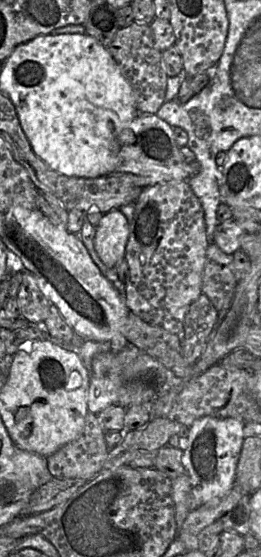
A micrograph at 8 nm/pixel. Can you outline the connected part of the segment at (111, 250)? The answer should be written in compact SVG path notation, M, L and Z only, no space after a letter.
M114 209L103 214L95 227L95 250L101 261L109 268L115 268L125 257L129 225L129 221L120 209Z

